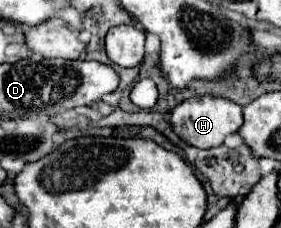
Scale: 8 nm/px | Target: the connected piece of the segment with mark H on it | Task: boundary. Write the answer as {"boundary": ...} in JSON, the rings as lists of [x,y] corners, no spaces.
{"boundary":[[[211,94],[195,96],[173,108],[171,126],[191,146],[215,148],[215,146],[221,146],[229,134],[235,134],[239,126],[243,126],[243,108],[223,96],[211,96]]]}

